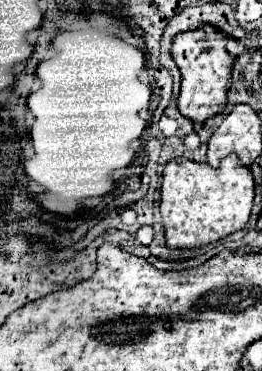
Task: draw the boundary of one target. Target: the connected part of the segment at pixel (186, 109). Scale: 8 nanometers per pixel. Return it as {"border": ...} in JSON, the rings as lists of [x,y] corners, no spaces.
{"border":[[[202,29],[178,33],[172,41],[172,57],[182,73],[182,89],[178,95],[178,109],[190,121],[204,123],[208,117],[220,113],[226,103],[226,93],[232,79],[232,57],[226,51],[224,35],[208,35]]]}

